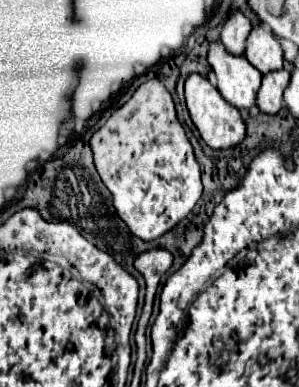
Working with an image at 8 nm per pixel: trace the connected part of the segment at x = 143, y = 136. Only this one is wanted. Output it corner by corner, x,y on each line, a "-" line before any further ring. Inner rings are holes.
158,78
140,84
132,98
122,108
118,108
106,120
106,124
92,136
90,144
94,152
96,170
106,188
112,192
112,204
116,208
116,214
122,218
128,230
142,240
154,240
172,230
180,220
184,220
192,212
192,208
202,196
200,166
194,158
192,144
176,116
170,92

